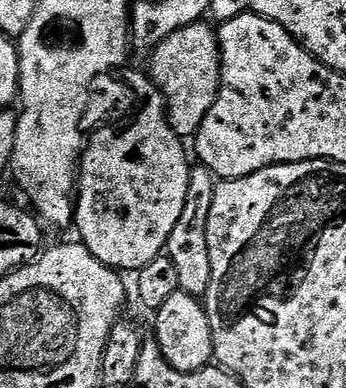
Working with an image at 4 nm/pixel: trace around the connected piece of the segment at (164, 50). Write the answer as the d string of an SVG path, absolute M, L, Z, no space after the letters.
M204 20L178 30L151 51L149 61L149 77L167 101L167 118L170 119L176 136L184 140L194 139L219 95L223 57L219 51L216 27Z

